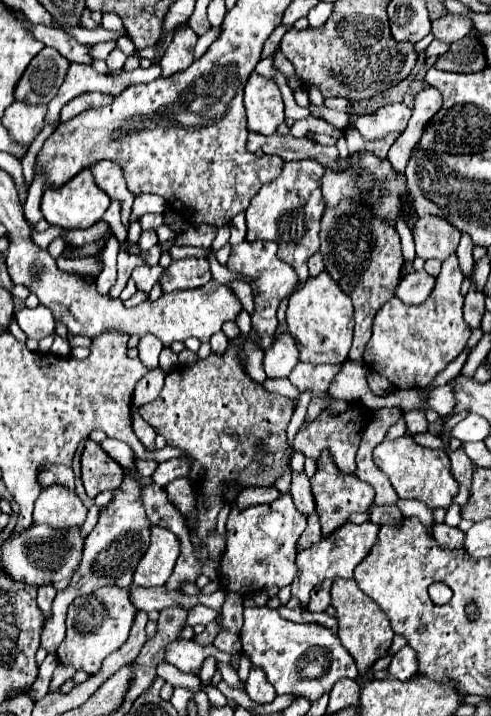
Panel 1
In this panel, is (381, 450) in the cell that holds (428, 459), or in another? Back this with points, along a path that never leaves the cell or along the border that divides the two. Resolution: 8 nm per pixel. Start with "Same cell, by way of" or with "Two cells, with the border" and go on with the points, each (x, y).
Same cell, by way of (417, 468)

